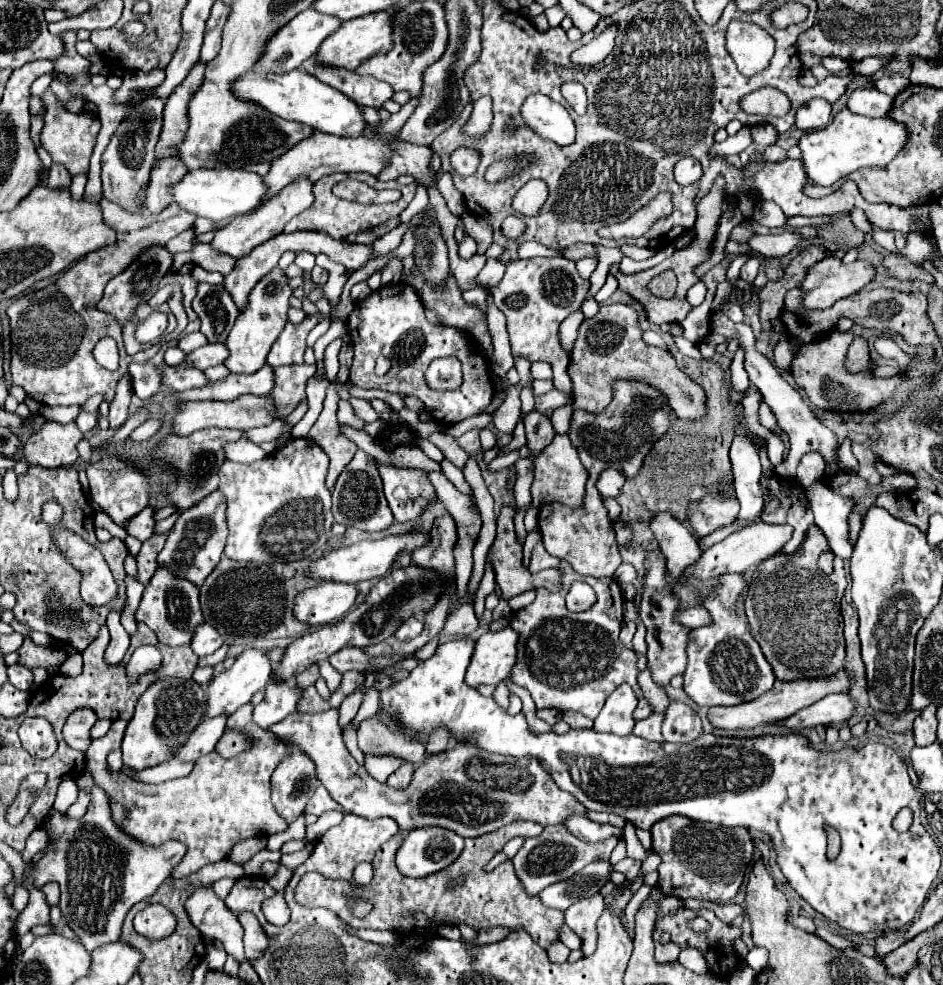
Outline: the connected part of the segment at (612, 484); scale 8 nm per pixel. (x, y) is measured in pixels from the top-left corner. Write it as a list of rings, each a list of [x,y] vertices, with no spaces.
[[[605,469],[599,475],[595,487],[599,489],[599,493],[603,497],[617,497],[621,493],[621,489],[623,489],[623,483],[625,483],[625,475],[621,471],[617,471],[617,469]]]

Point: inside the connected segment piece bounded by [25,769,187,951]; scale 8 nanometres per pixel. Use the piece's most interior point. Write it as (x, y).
(103, 872)

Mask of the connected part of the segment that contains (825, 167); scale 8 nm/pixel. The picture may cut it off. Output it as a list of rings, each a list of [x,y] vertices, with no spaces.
[[[843,109],[835,115],[835,121],[829,123],[829,127],[807,131],[799,139],[799,149],[809,183],[833,185],[841,177],[847,177],[861,167],[883,167],[885,163],[889,163],[889,159],[893,159],[893,155],[897,155],[897,151],[901,151],[905,139],[905,125],[893,123],[893,119],[889,117],[859,117],[849,109]]]

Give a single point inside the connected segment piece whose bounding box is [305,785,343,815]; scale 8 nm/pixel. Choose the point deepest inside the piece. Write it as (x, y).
(321, 801)

